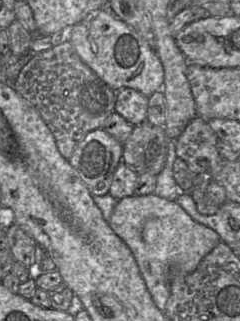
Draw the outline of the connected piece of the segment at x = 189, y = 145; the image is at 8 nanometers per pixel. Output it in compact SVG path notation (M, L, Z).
M196 116L175 141L177 158L198 174L212 176L223 162L217 150L218 137L208 123Z

